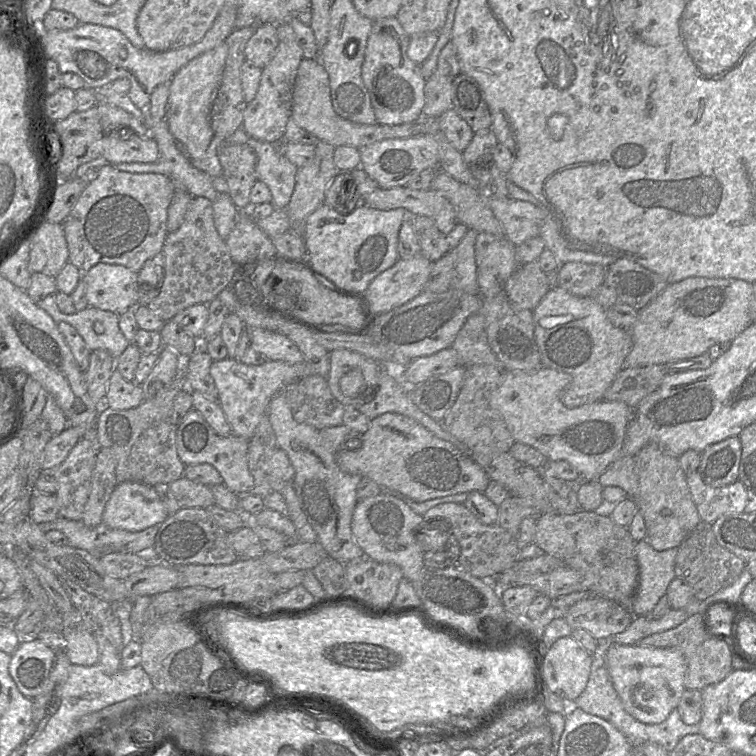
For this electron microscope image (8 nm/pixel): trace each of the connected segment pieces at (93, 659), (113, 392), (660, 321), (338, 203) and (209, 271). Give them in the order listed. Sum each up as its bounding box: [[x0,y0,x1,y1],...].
[[65,631,99,666],[103,368,144,410],[624,277,753,368],[324,172,360,214],[147,197,237,323]]

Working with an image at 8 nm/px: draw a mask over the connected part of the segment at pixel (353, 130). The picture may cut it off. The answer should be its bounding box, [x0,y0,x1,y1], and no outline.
[290,58,417,150]

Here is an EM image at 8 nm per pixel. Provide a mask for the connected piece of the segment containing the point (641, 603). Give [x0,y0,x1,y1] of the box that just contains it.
[629,540,678,617]

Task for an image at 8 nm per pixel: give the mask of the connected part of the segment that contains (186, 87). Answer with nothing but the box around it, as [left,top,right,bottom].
[165,41,228,160]

